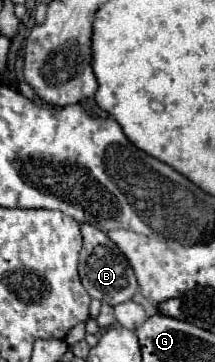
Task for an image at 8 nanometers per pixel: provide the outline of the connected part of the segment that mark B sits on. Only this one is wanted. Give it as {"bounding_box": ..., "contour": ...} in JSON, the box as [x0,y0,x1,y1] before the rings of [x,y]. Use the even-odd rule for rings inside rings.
{"bounding_box":[79,223,137,305],"contour":[[[83,223],[81,233],[83,233],[83,249],[79,255],[79,275],[81,275],[81,281],[83,281],[83,287],[87,289],[87,293],[91,297],[99,299],[101,303],[109,303],[109,305],[119,305],[119,303],[129,301],[137,291],[137,279],[135,279],[135,273],[133,273],[127,257],[97,227]]]}

